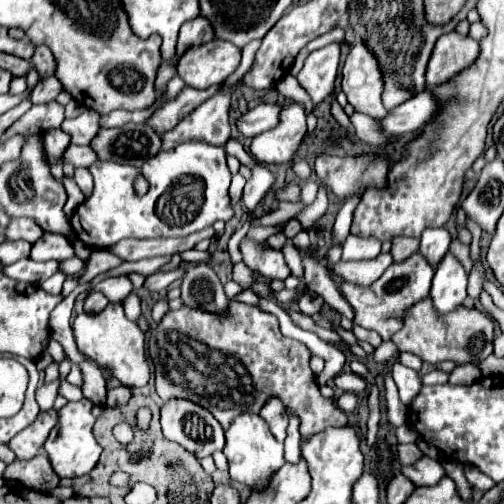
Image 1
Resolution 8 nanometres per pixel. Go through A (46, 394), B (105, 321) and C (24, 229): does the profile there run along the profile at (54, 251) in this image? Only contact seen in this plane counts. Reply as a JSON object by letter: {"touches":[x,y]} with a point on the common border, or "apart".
{"A":"apart","B":"apart","C":{"touches":[39,238]}}

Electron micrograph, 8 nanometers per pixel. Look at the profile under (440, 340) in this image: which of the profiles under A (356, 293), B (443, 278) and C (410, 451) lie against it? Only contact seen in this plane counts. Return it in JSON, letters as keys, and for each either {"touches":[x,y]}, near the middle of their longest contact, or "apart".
{"A":{"touches":[404,314]},"B":{"touches":[443,312]},"C":"apart"}

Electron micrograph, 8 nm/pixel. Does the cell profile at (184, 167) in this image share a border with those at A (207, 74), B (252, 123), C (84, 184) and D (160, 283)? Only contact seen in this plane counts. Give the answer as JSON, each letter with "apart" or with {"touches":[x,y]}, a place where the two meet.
{"A":"apart","B":"apart","C":{"touches":[92,183]},"D":"apart"}

